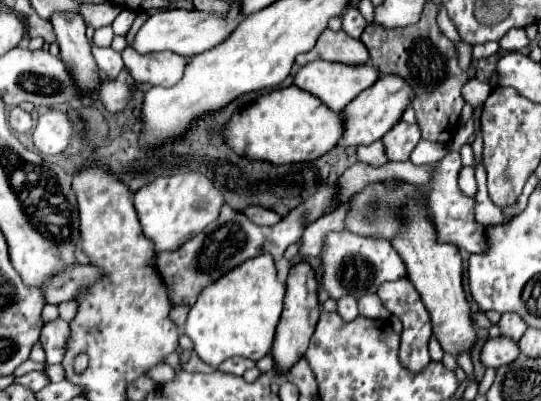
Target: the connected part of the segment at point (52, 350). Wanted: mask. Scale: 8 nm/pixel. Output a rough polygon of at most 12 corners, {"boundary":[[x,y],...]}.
{"boundary":[[56,318],[44,324],[40,344],[48,364],[60,364],[68,322]]}

